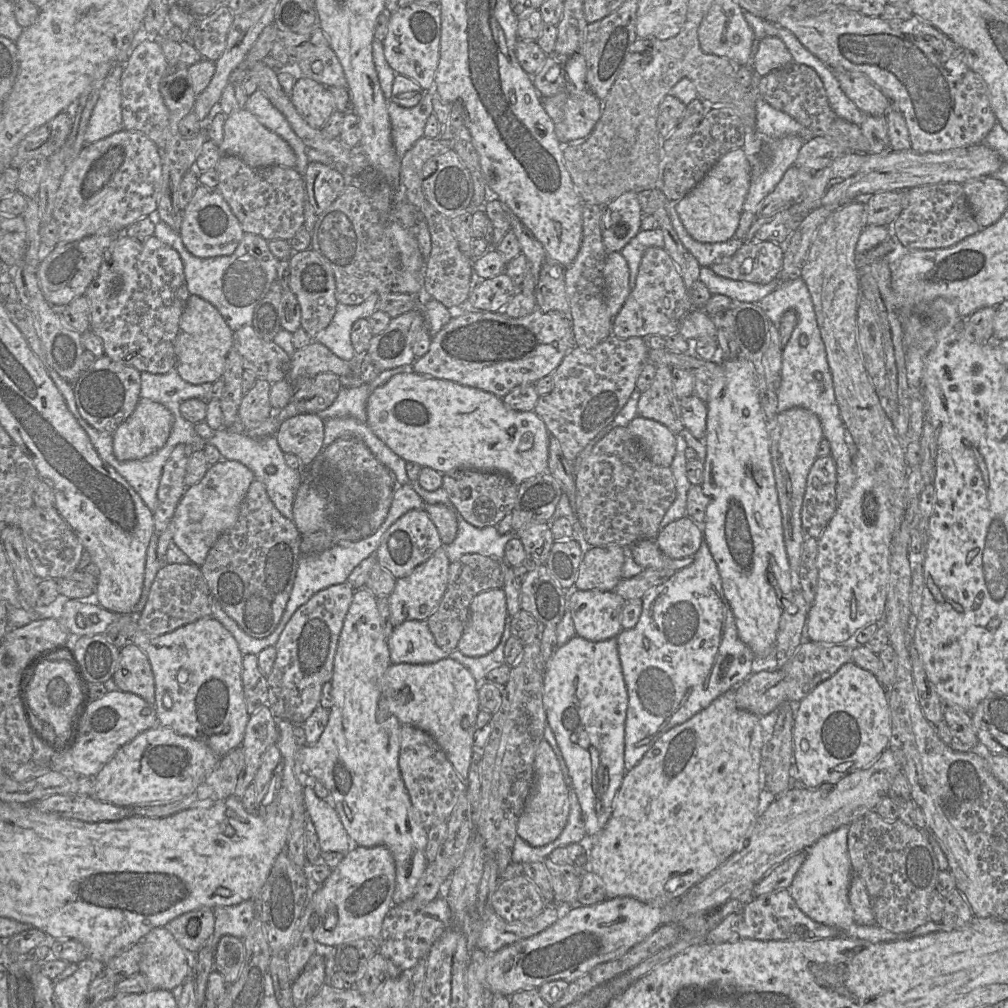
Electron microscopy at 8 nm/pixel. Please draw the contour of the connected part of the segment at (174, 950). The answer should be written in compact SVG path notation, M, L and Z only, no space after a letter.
M165 927L154 928L143 938L139 973L146 977L151 989L174 991L192 974L192 958Z

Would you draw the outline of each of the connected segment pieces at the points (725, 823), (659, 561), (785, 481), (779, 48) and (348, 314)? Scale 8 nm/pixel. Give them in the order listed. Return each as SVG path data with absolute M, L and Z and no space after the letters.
M735 689L720 695L689 720L671 728L657 739L641 761L630 771L626 771L605 827L595 838L587 838L590 848L588 868L603 880L607 898L632 897L649 904L673 903L746 843L758 816L759 796L762 792L762 747L765 739L765 722L755 714L737 707Z
M644 539L631 546L634 561L643 569L681 570L692 564L694 557L673 559L665 555L654 539Z
M794 407L776 414L774 419L769 422L769 437L786 554L791 570L799 570L802 544L805 540L802 531L801 510L807 476L818 458L818 446L824 438L821 421L812 411Z
M764 37L761 40L754 38L752 68L755 74L762 77L792 62L790 52L778 37Z
M379 294L371 295L360 305L337 304L335 315L330 324L315 337L336 356L350 361L356 354L351 343L351 329L358 319L368 319L375 310Z

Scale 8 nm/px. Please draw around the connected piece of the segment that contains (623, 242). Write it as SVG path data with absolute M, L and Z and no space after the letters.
M635 191L624 193L603 207L601 229L607 253L622 251L641 231L642 217L638 193Z

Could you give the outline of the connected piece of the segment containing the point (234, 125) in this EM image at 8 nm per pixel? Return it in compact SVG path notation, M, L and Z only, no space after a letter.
M245 108L226 117L223 141L218 148L221 155L238 156L251 168L269 166L295 168L296 164L295 154L289 144L279 135L264 127Z

